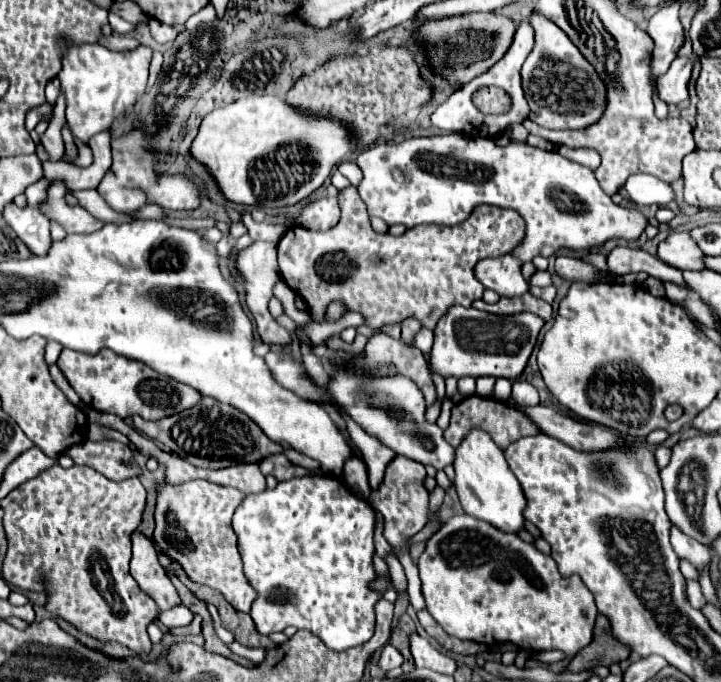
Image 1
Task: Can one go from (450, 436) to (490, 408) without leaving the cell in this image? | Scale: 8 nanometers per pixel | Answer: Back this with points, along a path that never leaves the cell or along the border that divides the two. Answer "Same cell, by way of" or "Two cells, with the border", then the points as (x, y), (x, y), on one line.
Same cell, by way of (469, 425)

